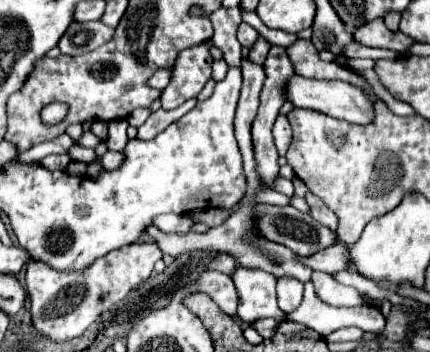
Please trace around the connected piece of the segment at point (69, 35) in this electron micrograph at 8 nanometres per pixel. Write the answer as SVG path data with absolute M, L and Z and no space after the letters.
M71 22L67 32L59 40L59 50L61 54L85 54L101 44L109 42L115 34L115 28L105 26L103 22Z

